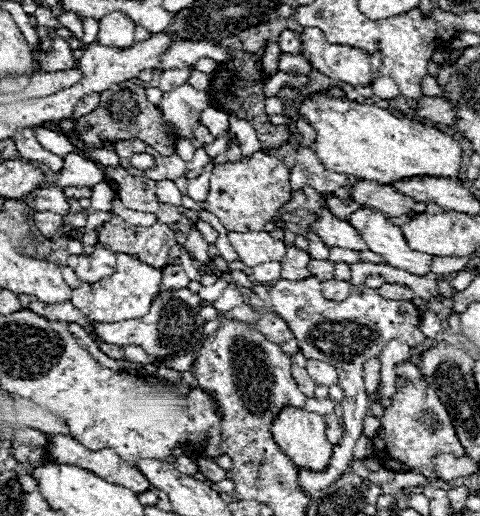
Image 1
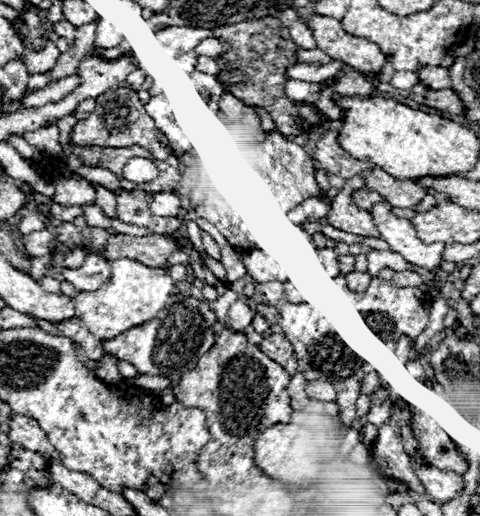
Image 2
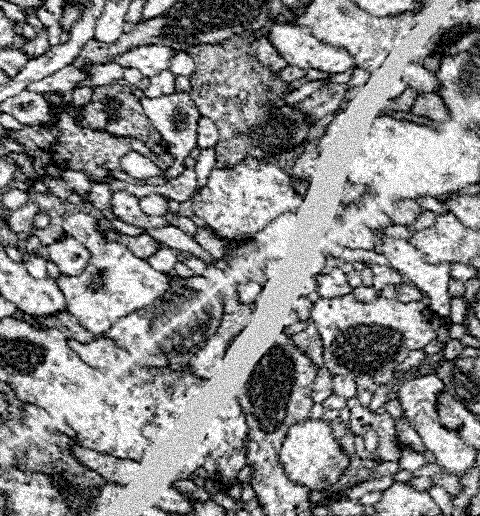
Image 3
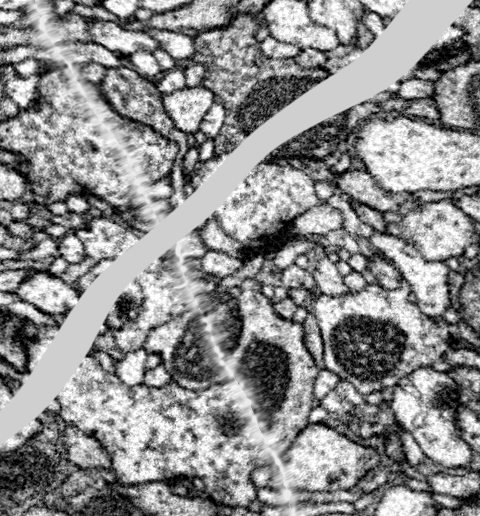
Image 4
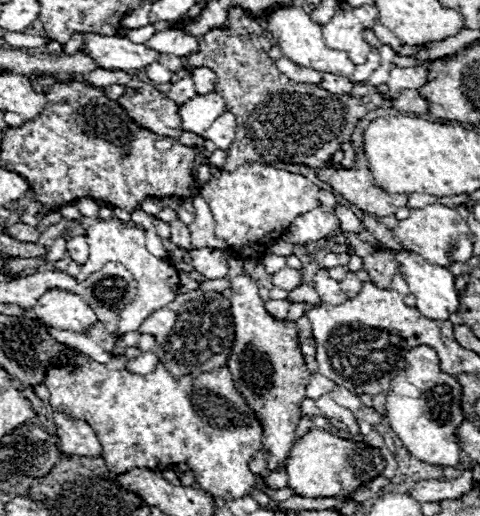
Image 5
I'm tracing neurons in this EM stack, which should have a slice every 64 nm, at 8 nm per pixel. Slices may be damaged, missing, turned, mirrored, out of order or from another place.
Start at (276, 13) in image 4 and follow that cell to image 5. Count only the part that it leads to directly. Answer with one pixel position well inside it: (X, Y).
(301, 40)

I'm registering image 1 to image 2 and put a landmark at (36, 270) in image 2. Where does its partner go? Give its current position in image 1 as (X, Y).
(41, 251)

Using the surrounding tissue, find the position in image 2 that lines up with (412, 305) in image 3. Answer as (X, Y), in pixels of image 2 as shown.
(408, 287)

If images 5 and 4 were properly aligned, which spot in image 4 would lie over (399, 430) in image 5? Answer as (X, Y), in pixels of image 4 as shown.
(406, 426)

